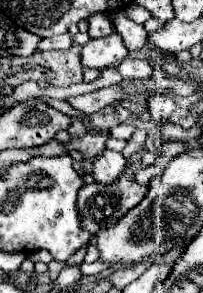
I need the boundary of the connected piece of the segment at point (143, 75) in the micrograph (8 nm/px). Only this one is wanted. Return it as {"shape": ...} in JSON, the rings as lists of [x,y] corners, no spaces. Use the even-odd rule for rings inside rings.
{"shape":[[[124,58],[116,70],[124,80],[146,80],[152,76],[152,64],[144,58]]]}

